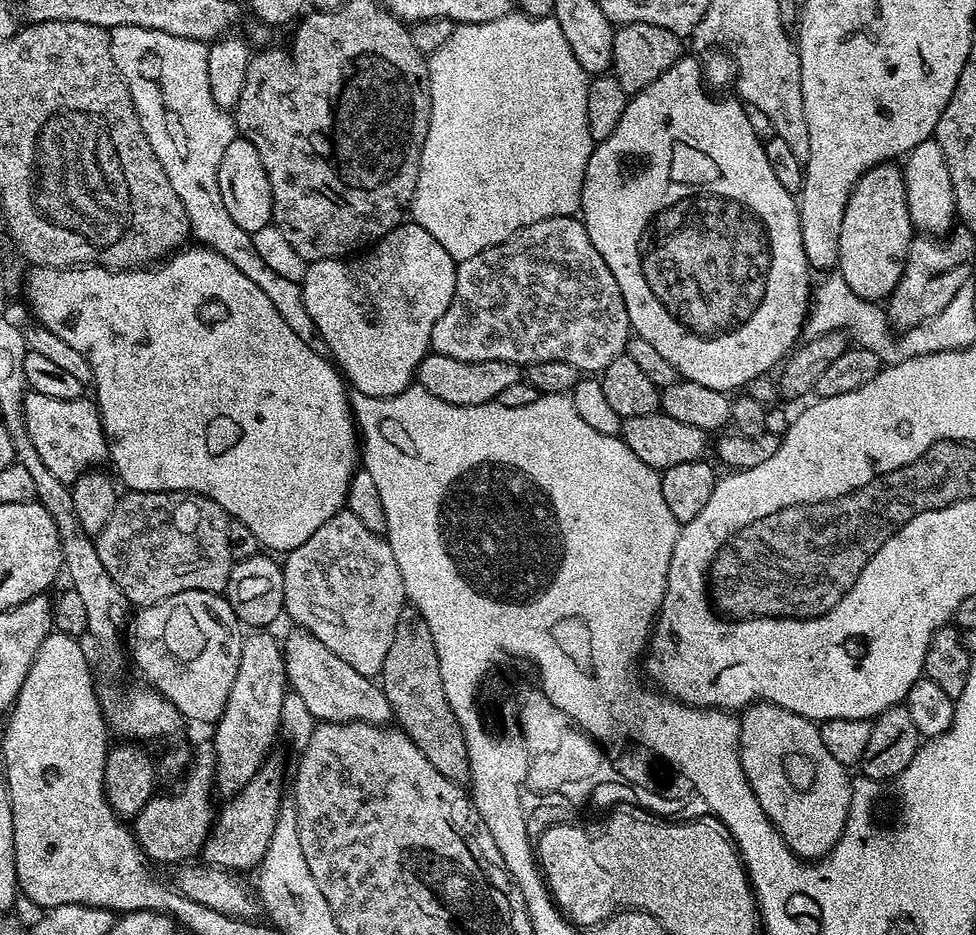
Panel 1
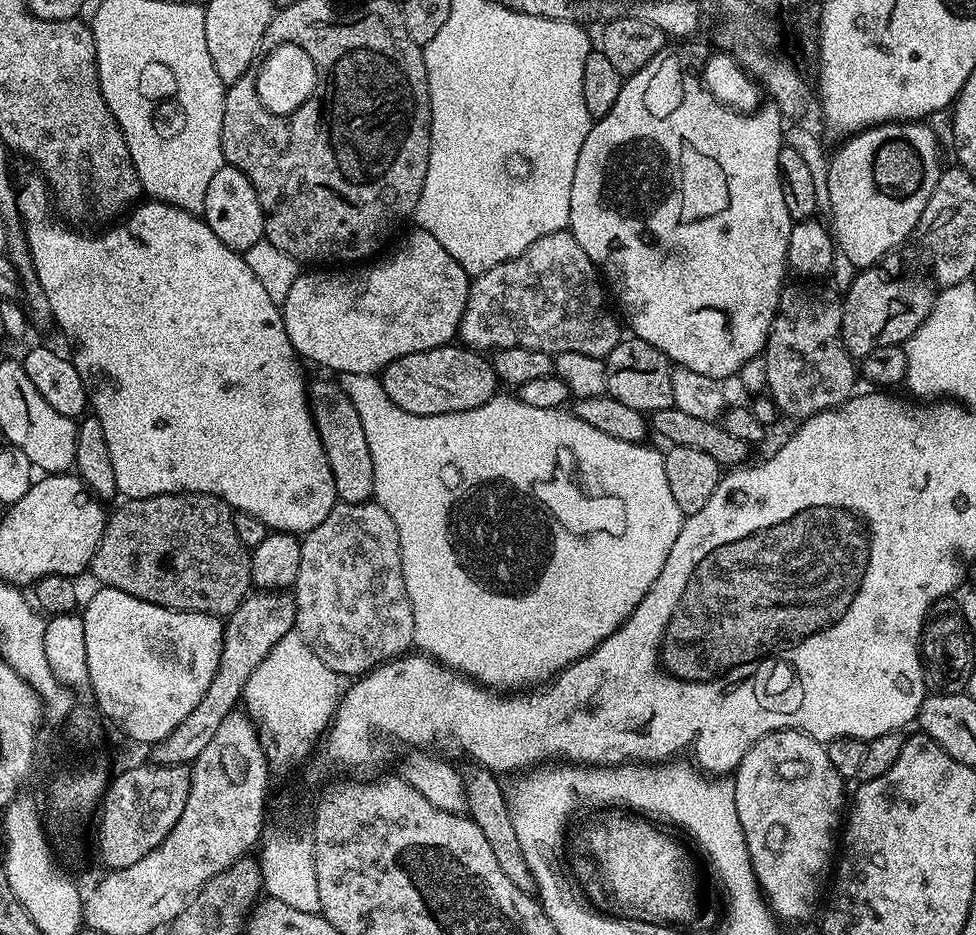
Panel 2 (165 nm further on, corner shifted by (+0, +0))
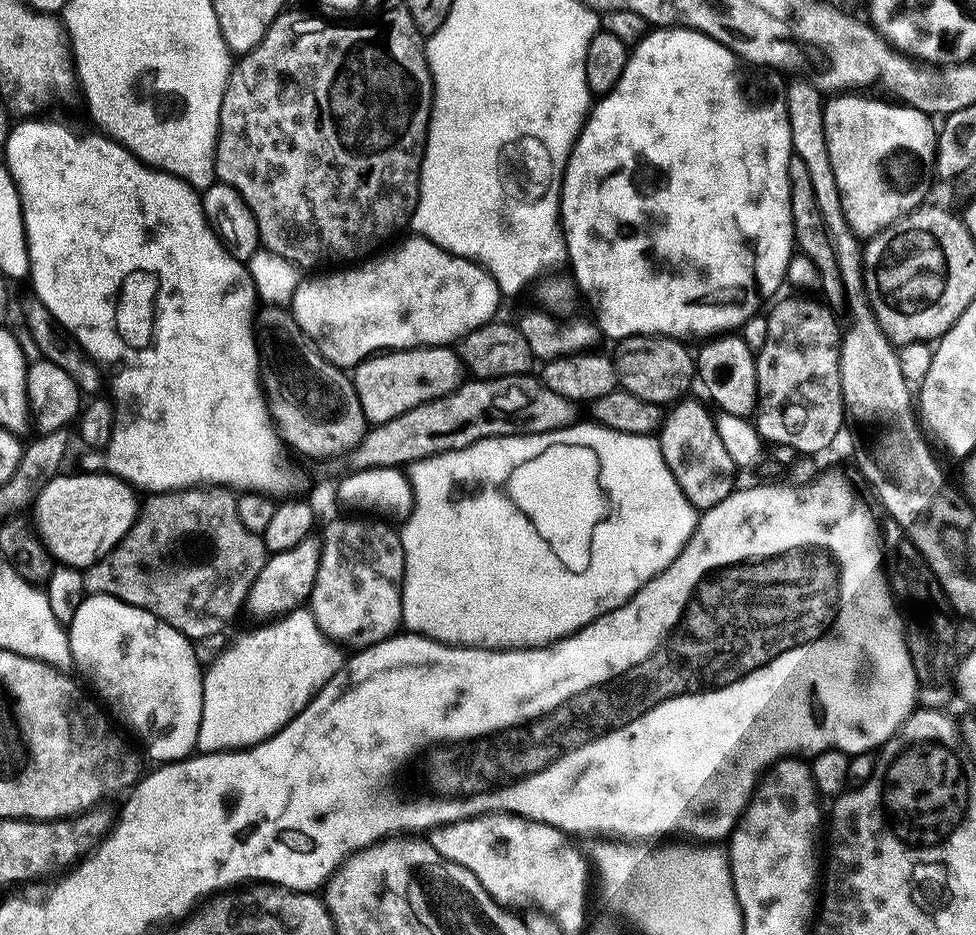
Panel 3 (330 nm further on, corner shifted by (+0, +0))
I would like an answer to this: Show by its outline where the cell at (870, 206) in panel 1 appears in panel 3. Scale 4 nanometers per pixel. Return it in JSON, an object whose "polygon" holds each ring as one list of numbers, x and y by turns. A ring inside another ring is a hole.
{"polygon":[[836,94,825,103,824,129,826,150,830,154,830,167,842,200,842,214,853,237,871,238,895,220,921,207,932,188,936,167,937,125,926,113,905,107,900,102,887,104,884,100,871,100,868,94]]}

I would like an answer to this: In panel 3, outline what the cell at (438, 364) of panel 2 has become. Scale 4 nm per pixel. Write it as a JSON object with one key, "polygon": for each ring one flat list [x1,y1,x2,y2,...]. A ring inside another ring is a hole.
{"polygon":[[448,346,401,348,368,357,356,365,351,378,364,419,375,426,398,418,398,414,406,414,406,410,414,410,414,406,422,406,422,402,450,394,464,383,466,369,460,361,459,351]]}

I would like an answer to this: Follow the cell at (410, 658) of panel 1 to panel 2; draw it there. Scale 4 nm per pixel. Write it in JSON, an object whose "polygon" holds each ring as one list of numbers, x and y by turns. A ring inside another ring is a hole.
{"polygon":[[472,766,469,769,469,772,465,771,462,776,466,810,469,817,482,830,486,842,490,845,490,850,494,853,494,858,498,861,498,866,505,871,506,878,509,878,510,882,514,883,514,886,517,886,523,892,533,893,536,889,536,883,529,867,526,866,521,842,518,840,514,832,513,822,509,818,505,789,504,792,500,789,500,784,496,781,499,779,487,769,479,766]]}

